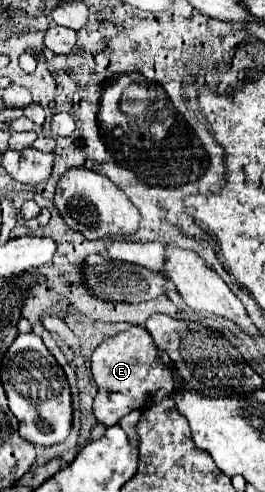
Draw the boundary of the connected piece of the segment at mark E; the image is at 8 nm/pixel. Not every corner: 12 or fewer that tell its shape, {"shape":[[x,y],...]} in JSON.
{"shape":[[130,326],[92,352],[107,427],[168,398],[174,370]]}

